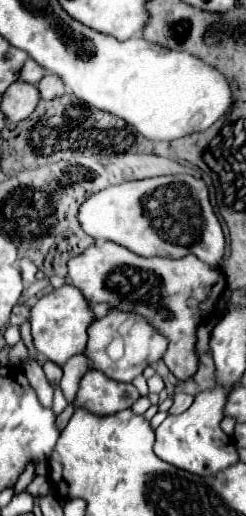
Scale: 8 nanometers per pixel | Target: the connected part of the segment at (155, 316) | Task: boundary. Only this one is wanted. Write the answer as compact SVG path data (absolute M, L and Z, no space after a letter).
M112 241L94 243L82 255L70 259L68 283L80 289L90 305L108 303L110 309L132 311L148 319L168 339L168 351L162 355L162 361L180 381L192 379L198 371L196 331L212 315L216 301L226 289L224 273L218 267L200 263L194 255L182 259L140 257Z

